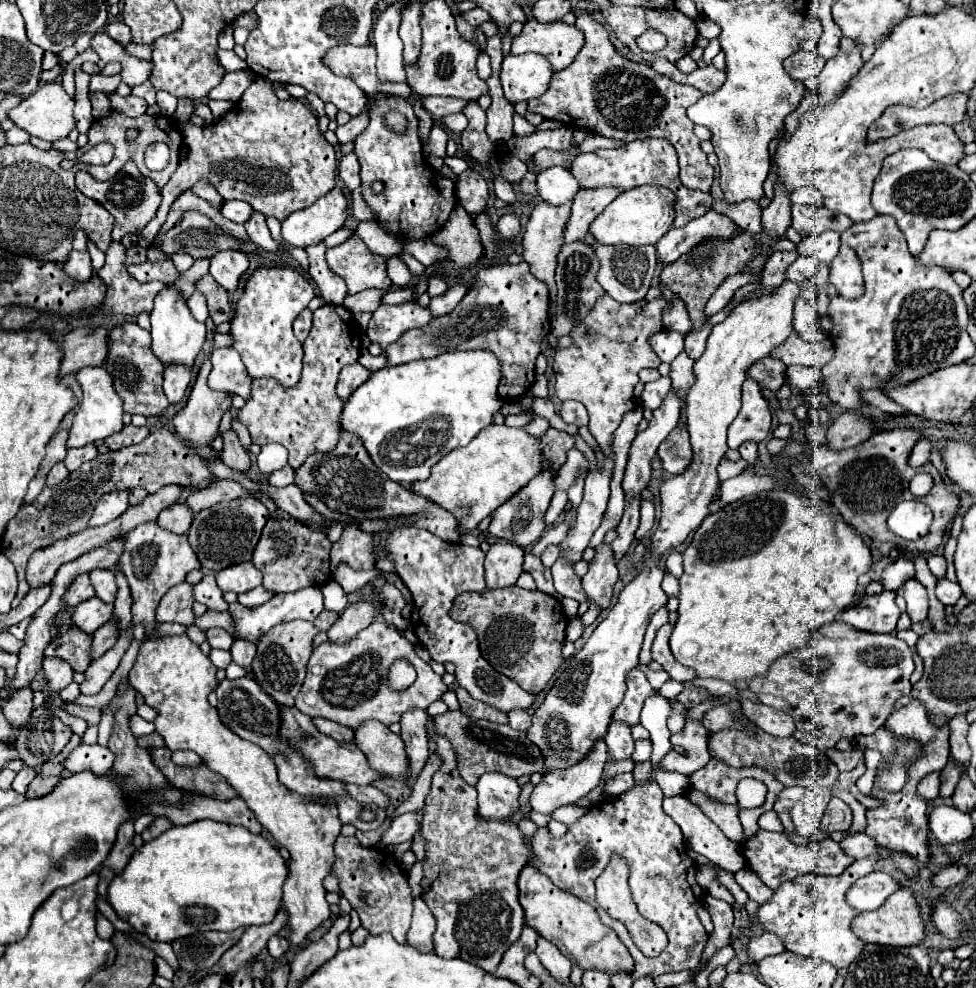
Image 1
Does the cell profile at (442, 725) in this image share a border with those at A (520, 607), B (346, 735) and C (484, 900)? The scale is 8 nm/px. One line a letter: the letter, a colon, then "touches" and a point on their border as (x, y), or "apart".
A: apart
B: apart
C: touches (453, 751)

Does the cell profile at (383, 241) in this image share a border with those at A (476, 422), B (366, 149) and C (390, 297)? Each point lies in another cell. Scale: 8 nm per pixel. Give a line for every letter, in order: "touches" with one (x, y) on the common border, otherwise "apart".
A: apart
B: touches (387, 232)
C: apart

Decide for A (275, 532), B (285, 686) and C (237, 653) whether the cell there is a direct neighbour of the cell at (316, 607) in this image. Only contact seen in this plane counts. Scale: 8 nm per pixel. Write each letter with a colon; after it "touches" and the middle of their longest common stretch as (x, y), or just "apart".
A: touches (295, 591)
B: touches (290, 621)
C: touches (246, 639)

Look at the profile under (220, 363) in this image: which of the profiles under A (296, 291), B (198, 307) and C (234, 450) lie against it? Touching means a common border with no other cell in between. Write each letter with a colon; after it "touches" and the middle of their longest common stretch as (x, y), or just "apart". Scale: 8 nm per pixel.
A: touches (242, 362)
B: apart
C: apart

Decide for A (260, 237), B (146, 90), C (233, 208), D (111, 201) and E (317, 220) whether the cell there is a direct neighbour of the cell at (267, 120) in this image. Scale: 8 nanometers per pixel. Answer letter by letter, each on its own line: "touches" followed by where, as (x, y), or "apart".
A: touches (260, 212)
B: apart
C: touches (240, 200)
D: touches (155, 214)
E: touches (309, 206)

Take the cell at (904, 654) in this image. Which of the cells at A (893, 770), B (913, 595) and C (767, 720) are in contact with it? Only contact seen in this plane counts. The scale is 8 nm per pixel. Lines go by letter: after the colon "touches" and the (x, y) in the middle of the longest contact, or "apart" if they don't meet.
A: touches (868, 734)
B: apart
C: touches (783, 711)

